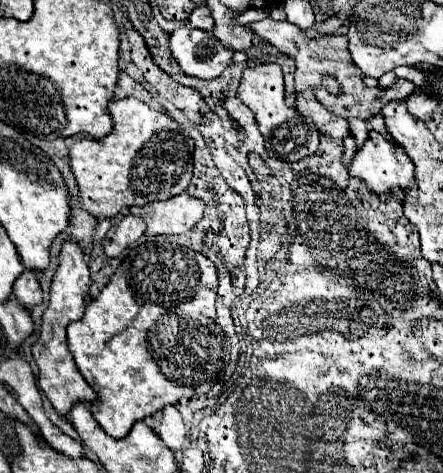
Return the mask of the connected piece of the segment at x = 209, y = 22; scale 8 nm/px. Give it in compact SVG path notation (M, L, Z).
M206 5L198 7L196 11L192 11L190 19L188 19L188 25L190 27L196 27L196 29L204 29L204 31L212 31L214 27L214 19L210 15L210 9Z

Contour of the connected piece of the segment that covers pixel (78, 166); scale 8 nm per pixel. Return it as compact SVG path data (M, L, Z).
M136 97L114 99L108 105L114 129L104 139L74 135L70 165L78 181L82 207L94 217L114 217L124 207L170 199L190 185L194 139L178 129L178 123Z

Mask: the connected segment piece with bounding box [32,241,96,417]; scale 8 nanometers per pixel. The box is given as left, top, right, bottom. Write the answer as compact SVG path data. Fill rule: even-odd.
M66 241L62 251L60 251L58 271L54 275L52 289L50 289L50 307L42 315L42 333L40 333L38 345L32 347L34 359L40 367L38 385L46 393L46 397L52 403L52 407L56 409L56 413L62 417L66 417L76 403L80 403L80 401L92 403L96 399L94 389L80 375L80 371L76 369L74 359L66 347L66 327L68 327L68 323L82 319L88 289L90 289L90 271L88 271L88 265L84 261L84 253L76 243Z

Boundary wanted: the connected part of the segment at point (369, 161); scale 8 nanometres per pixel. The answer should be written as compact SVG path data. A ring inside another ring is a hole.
M374 129L368 133L368 139L364 141L364 145L354 153L354 159L350 161L348 165L348 171L366 181L366 185L376 191L376 193L382 193L382 191L390 191L392 187L416 187L416 181L414 181L414 165L412 161L408 159L408 155L404 153L404 149L392 141L392 139L386 139L384 135L376 133Z

